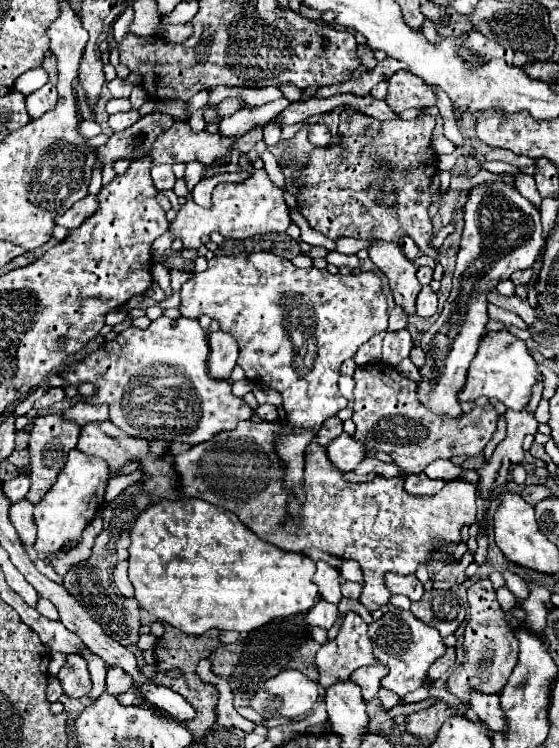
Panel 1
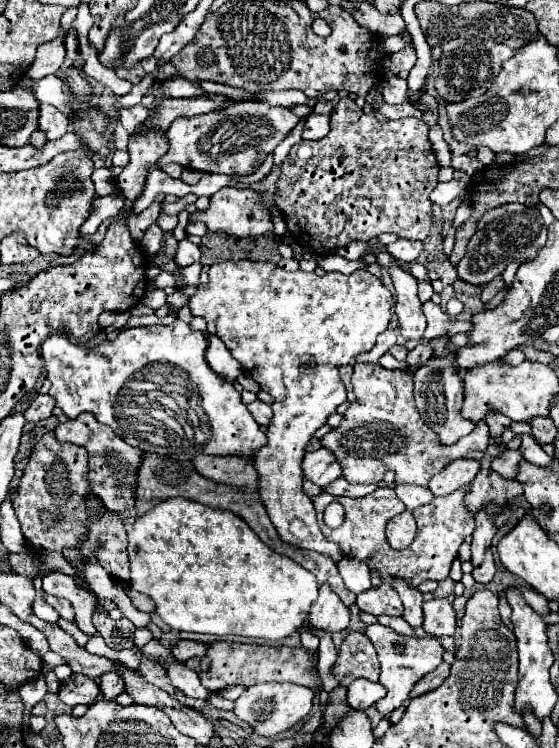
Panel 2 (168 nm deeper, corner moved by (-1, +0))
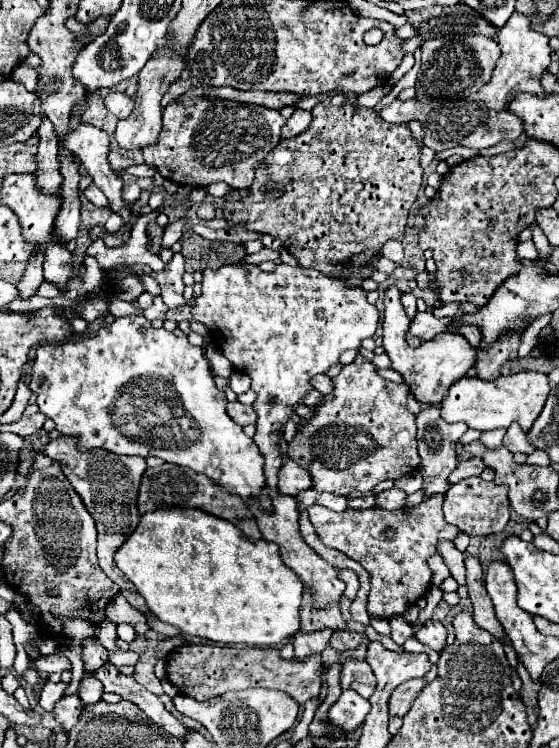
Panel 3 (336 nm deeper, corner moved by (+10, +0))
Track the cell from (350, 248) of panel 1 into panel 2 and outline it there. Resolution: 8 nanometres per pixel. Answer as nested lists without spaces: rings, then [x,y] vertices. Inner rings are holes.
[[[399,238],[397,242],[387,246],[387,252],[403,264],[415,262],[415,258],[421,254],[421,250],[423,250],[421,242],[413,242],[413,240],[405,240],[405,238]]]

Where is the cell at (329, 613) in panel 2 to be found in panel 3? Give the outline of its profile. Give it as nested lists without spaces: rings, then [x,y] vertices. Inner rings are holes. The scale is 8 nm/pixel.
[[[328,628],[318,630],[318,632],[312,632],[312,634],[304,634],[302,630],[296,632],[294,638],[292,638],[294,658],[296,660],[304,660],[306,656],[310,656],[314,652],[322,652],[328,646],[330,636],[332,636],[332,630],[328,630]]]

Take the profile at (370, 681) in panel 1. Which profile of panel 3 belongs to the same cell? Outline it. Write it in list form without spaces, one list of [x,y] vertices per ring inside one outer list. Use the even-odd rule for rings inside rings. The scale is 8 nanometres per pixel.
[[[342,690],[338,702],[328,710],[328,720],[336,726],[342,726],[344,732],[352,732],[364,722],[368,712],[370,702],[366,698],[360,698],[360,694],[354,694],[354,690]]]

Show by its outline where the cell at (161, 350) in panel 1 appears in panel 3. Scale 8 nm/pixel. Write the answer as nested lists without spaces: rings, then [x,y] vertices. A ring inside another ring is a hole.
[[[138,314],[116,318],[110,326],[102,326],[92,338],[42,344],[36,350],[30,390],[36,392],[38,408],[54,420],[60,434],[78,436],[80,450],[104,448],[114,454],[158,456],[166,462],[206,474],[244,500],[256,496],[260,506],[270,510],[270,498],[264,490],[264,456],[258,452],[254,440],[226,414],[228,400],[214,384],[204,348],[192,346],[180,328],[174,332],[166,328],[156,330]]]

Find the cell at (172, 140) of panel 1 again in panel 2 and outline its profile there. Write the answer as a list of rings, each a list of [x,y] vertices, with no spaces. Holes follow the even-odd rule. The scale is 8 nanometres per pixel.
[[[235,102],[235,106],[215,110],[211,114],[201,114],[201,116],[191,116],[191,118],[183,116],[183,118],[177,118],[167,130],[169,150],[167,150],[167,154],[163,154],[159,158],[159,166],[175,162],[187,170],[201,170],[201,172],[227,174],[227,176],[229,174],[251,176],[255,162],[263,162],[267,158],[267,154],[271,154],[273,148],[277,144],[281,144],[285,140],[285,136],[297,126],[297,122],[299,122],[299,116],[295,116],[291,110],[271,106],[265,102]]]

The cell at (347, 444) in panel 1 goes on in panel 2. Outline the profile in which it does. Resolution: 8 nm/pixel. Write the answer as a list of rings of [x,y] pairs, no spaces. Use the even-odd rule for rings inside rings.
[[[323,448],[305,454],[301,466],[303,466],[303,478],[311,480],[313,484],[317,484],[321,488],[325,488],[329,482],[333,482],[341,476],[339,462],[335,462],[335,456]]]

